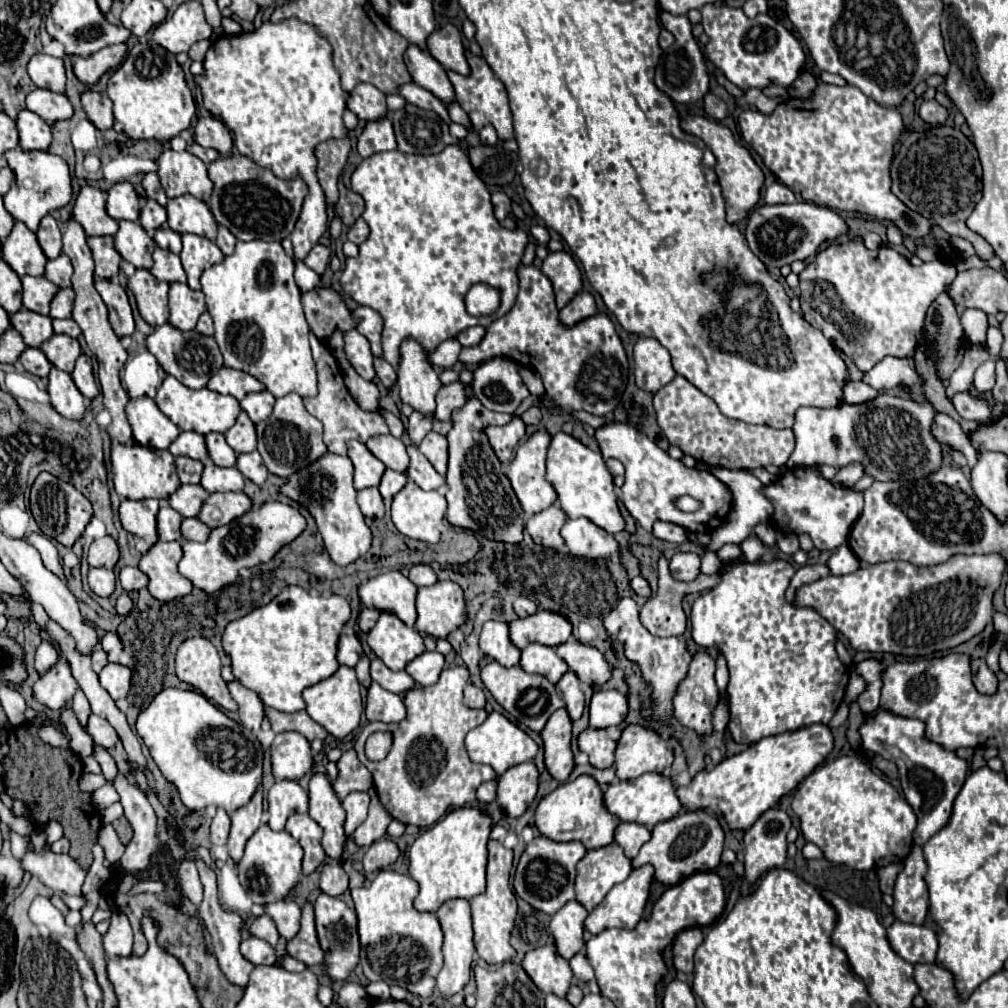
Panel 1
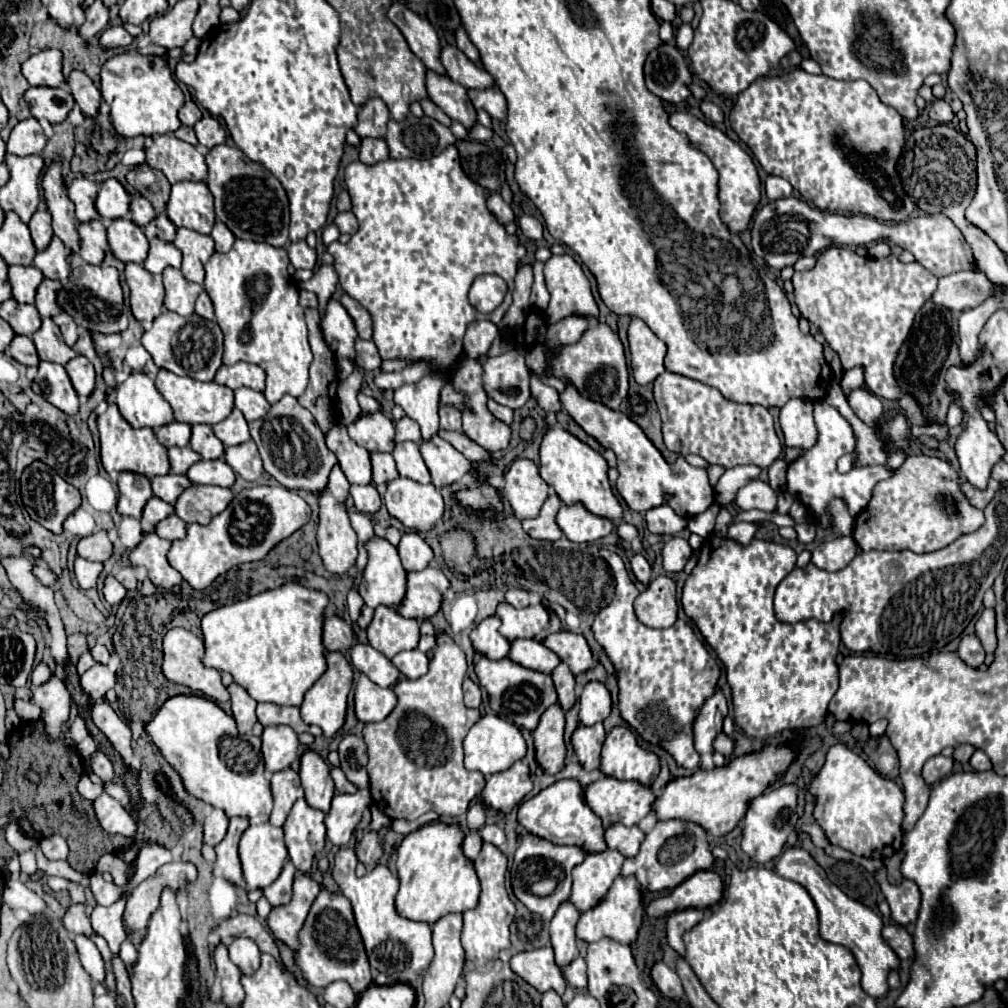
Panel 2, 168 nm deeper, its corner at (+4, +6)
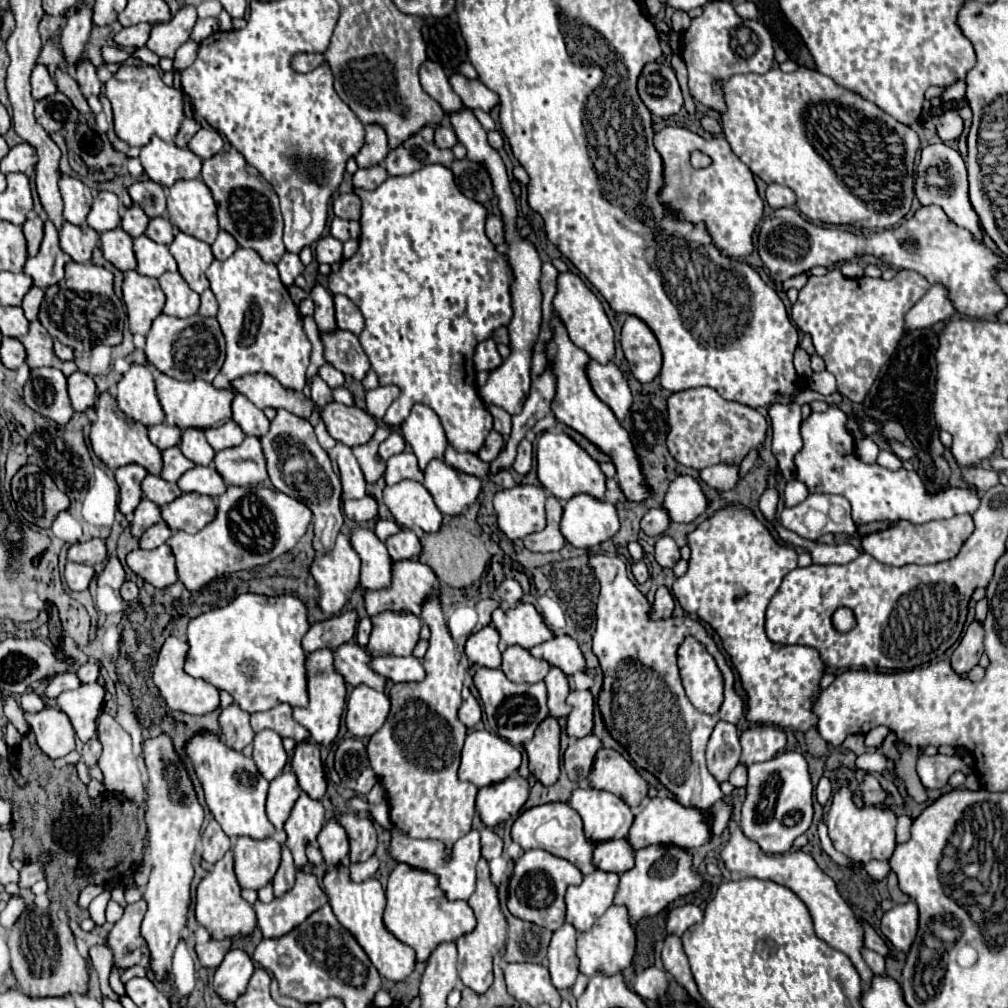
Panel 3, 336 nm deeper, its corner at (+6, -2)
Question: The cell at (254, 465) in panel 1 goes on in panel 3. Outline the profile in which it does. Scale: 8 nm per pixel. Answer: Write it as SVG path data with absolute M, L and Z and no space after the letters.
M247 436L239 446L217 452L213 462L221 478L233 486L257 486L267 478L261 440L255 436Z

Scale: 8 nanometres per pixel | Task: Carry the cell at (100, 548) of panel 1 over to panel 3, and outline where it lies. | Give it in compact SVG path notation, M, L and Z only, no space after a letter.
M93 538L89 542L79 542L79 544L73 544L69 550L67 550L67 560L73 560L73 562L79 562L79 564L89 564L89 566L95 566L99 562L103 562L107 558L107 550L105 550L105 542L99 540L99 538Z

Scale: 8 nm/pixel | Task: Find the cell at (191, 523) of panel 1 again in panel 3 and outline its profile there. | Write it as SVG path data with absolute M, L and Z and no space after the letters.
M159 522L159 524L151 526L149 530L145 530L145 534L139 538L139 548L143 548L143 550L159 548L161 544L165 544L165 540L167 540L171 534L173 534L173 532L167 528L167 524Z

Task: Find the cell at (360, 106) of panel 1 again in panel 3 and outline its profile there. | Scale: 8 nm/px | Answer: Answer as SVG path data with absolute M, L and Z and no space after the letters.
M371 124L371 128L365 128L365 132L367 132L365 146L355 156L355 162L359 168L371 168L375 164L381 164L385 160L385 156L389 154L387 136L385 136L383 128L379 128L377 124Z

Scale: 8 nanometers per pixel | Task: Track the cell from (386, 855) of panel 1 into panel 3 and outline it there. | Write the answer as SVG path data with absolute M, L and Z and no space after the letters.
M353 812L337 816L339 824L345 828L351 844L351 862L365 862L373 856L377 848L377 832L369 818L359 818Z

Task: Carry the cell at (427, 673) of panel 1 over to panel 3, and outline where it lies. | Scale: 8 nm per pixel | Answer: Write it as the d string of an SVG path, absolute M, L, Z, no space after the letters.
M373 656L371 668L391 682L419 682L425 676L425 670L415 656Z

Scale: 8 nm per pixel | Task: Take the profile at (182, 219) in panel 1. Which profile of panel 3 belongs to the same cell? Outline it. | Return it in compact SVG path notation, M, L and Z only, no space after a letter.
M201 178L177 180L167 196L169 220L175 228L191 234L207 244L213 244L217 226L217 208L207 184Z

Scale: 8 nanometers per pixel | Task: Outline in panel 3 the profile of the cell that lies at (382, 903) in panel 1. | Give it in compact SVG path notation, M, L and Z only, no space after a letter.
M339 864L325 874L323 886L325 886L325 894L329 898L329 904L333 908L333 914L337 916L339 924L355 936L355 940L365 950L365 954L369 956L373 966L379 970L379 974L383 978L395 980L395 982L405 980L415 968L415 952L411 952L411 948L407 948L405 944L399 944L399 940L395 940L395 936L391 936L391 932L387 932L387 928L383 928L385 892L381 888L381 884L375 878L355 884L349 878L349 868Z

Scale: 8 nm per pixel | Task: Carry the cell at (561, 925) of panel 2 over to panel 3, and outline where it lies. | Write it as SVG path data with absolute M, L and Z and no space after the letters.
M563 924L559 930L553 932L547 960L549 960L551 982L557 990L571 988L579 974L579 958L575 954L575 940L577 940L577 930L571 924Z

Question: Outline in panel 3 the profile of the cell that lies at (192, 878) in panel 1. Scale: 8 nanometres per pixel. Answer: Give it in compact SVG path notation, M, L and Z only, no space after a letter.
M139 900L125 908L123 918L113 926L107 936L107 946L113 952L113 966L127 970L135 964L149 962L149 946L141 936L141 922L147 910L147 902Z

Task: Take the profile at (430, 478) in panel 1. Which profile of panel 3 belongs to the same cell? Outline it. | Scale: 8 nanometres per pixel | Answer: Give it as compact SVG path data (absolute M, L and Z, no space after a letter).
M405 450L405 452L401 452L397 456L391 456L387 460L387 468L385 468L385 476L383 478L385 478L387 484L397 484L397 482L401 482L405 478L423 482L423 472L417 466L415 454Z

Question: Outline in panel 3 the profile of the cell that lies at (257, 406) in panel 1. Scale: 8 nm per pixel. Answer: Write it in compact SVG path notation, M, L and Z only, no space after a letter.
M237 394L233 398L233 420L243 428L249 436L265 436L269 432L269 420L253 402L249 402L243 394Z

